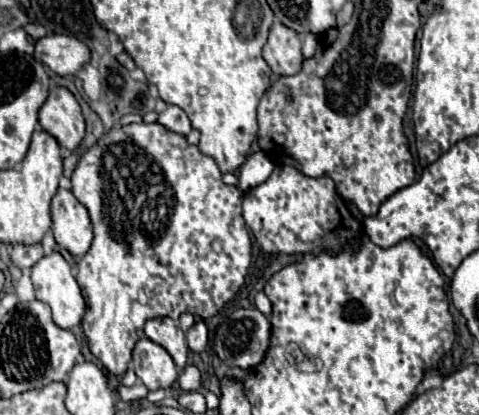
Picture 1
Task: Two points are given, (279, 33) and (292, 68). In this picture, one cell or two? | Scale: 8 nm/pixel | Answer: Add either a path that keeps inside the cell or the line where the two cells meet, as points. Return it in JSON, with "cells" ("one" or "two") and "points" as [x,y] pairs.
{"cells":"one","points":[[282,46],[287,68]]}

